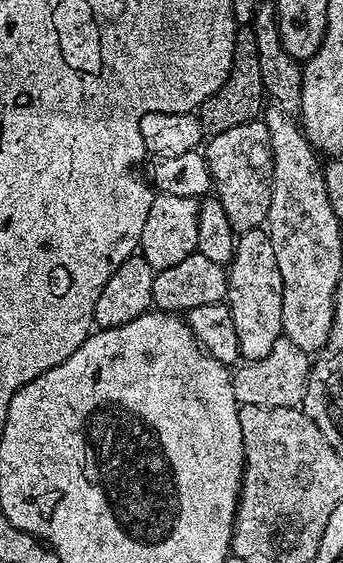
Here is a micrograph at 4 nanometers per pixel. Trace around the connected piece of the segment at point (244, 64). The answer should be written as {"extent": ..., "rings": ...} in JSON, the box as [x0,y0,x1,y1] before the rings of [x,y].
{"extent":[197,25,265,136],"rings":[[[243,25],[235,32],[229,77],[225,77],[217,93],[213,93],[197,108],[199,124],[208,136],[225,133],[225,129],[233,129],[233,125],[241,125],[250,119],[260,118],[264,107],[265,92],[261,81],[261,57],[257,57],[257,37],[250,26]]]}

